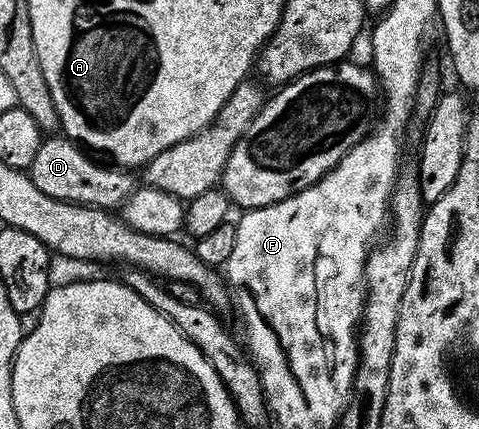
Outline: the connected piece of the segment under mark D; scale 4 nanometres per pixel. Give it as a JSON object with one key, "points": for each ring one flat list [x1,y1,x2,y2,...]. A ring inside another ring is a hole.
{"points":[[63,135,45,137,30,165,30,175,35,184,44,192,56,198,77,203,102,207,110,210,119,206,130,196,134,184,129,171,110,165,104,166,92,160,92,157,79,143]]}

